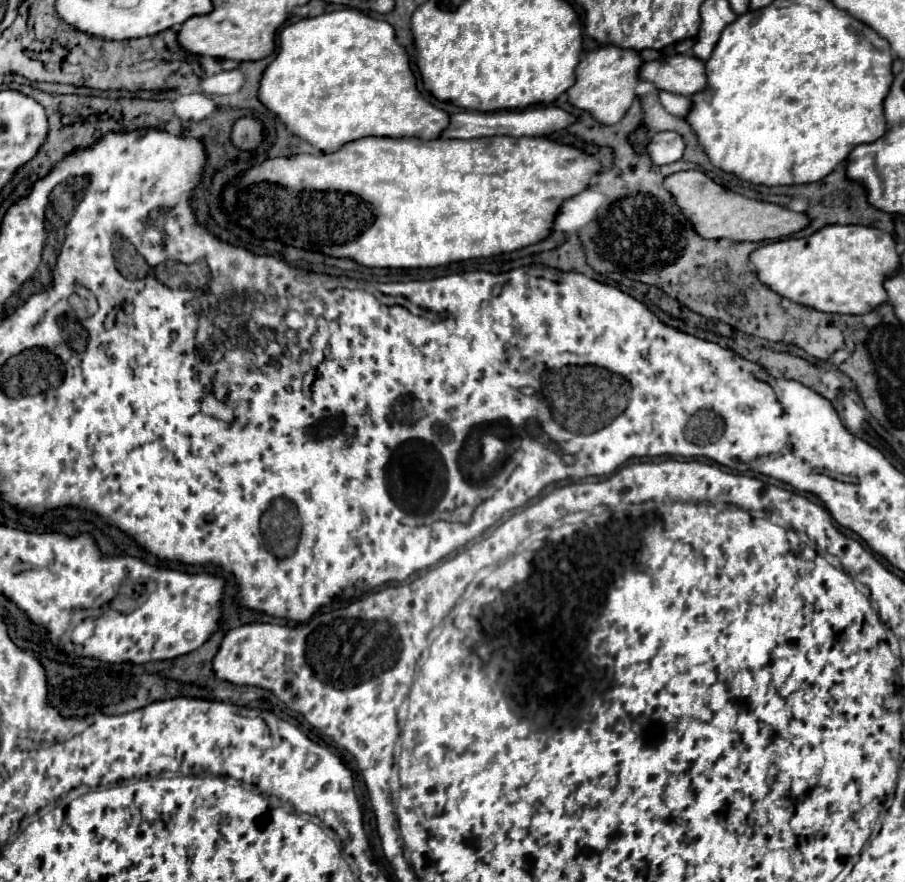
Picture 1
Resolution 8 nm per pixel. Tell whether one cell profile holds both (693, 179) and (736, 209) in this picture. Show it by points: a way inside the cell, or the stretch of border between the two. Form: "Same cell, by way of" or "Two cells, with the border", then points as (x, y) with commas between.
Same cell, by way of (709, 203)

